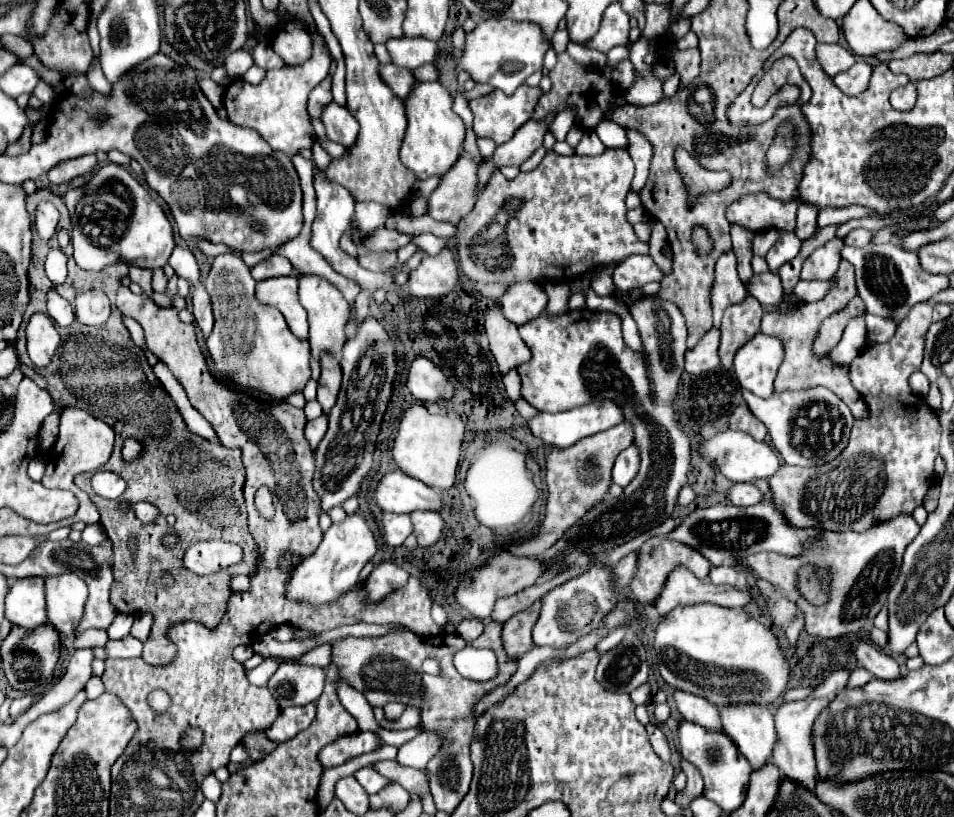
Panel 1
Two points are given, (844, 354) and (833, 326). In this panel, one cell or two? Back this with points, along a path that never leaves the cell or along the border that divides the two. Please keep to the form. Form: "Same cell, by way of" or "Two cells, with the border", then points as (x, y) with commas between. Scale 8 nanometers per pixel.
Two cells, with the border (829, 354), (840, 342), (848, 323), (856, 315), (865, 312)

